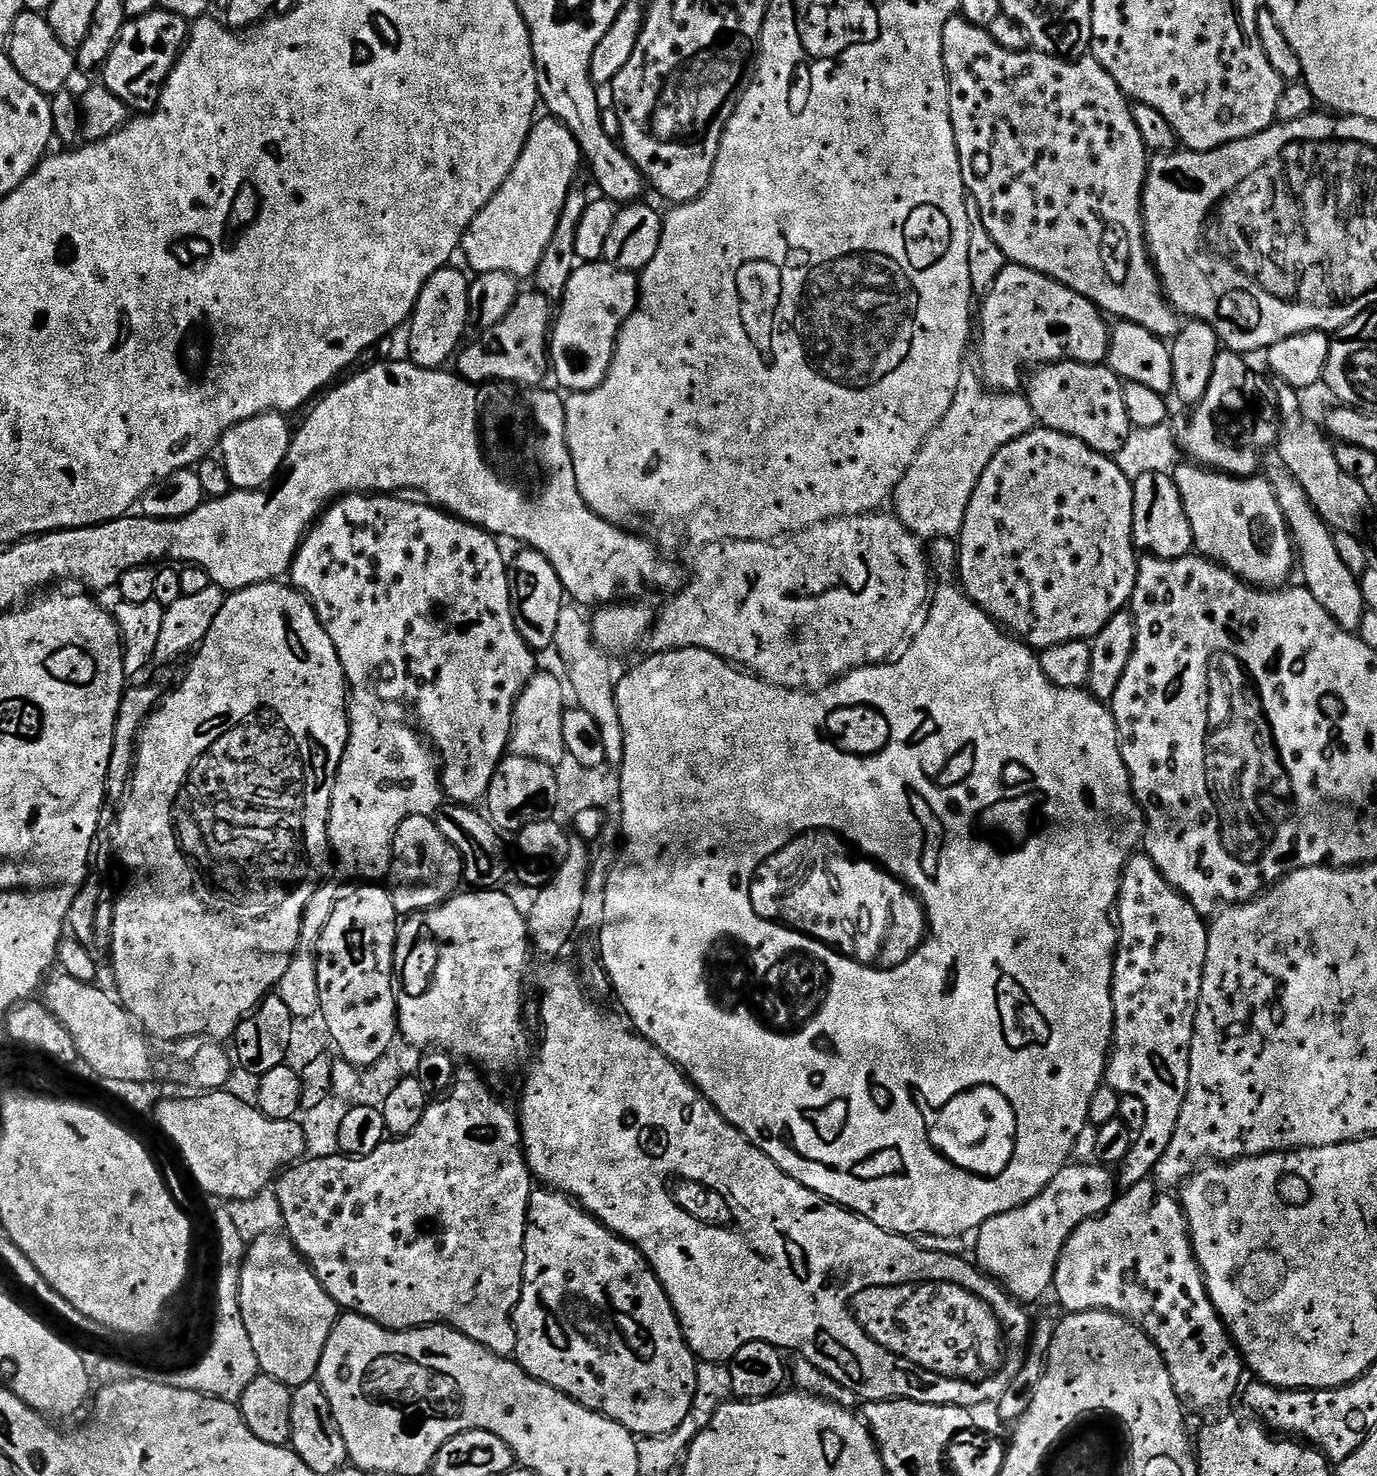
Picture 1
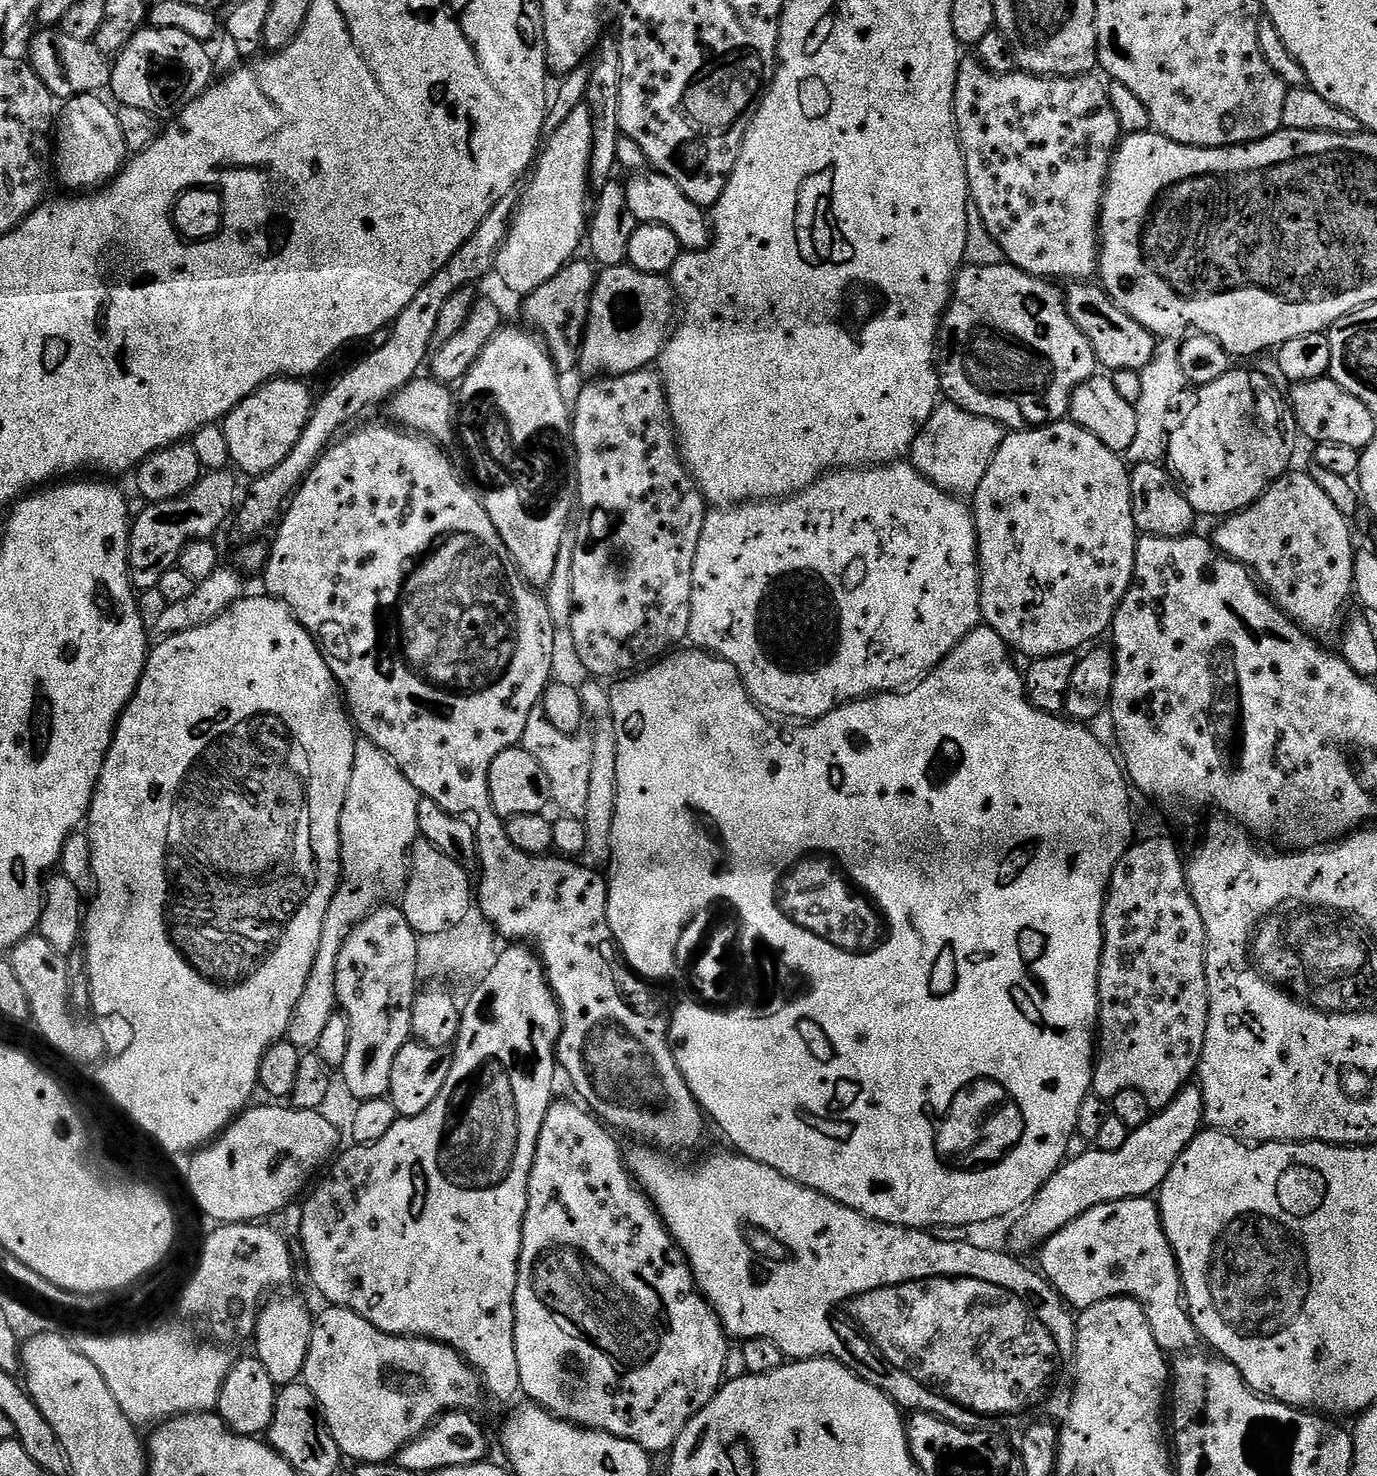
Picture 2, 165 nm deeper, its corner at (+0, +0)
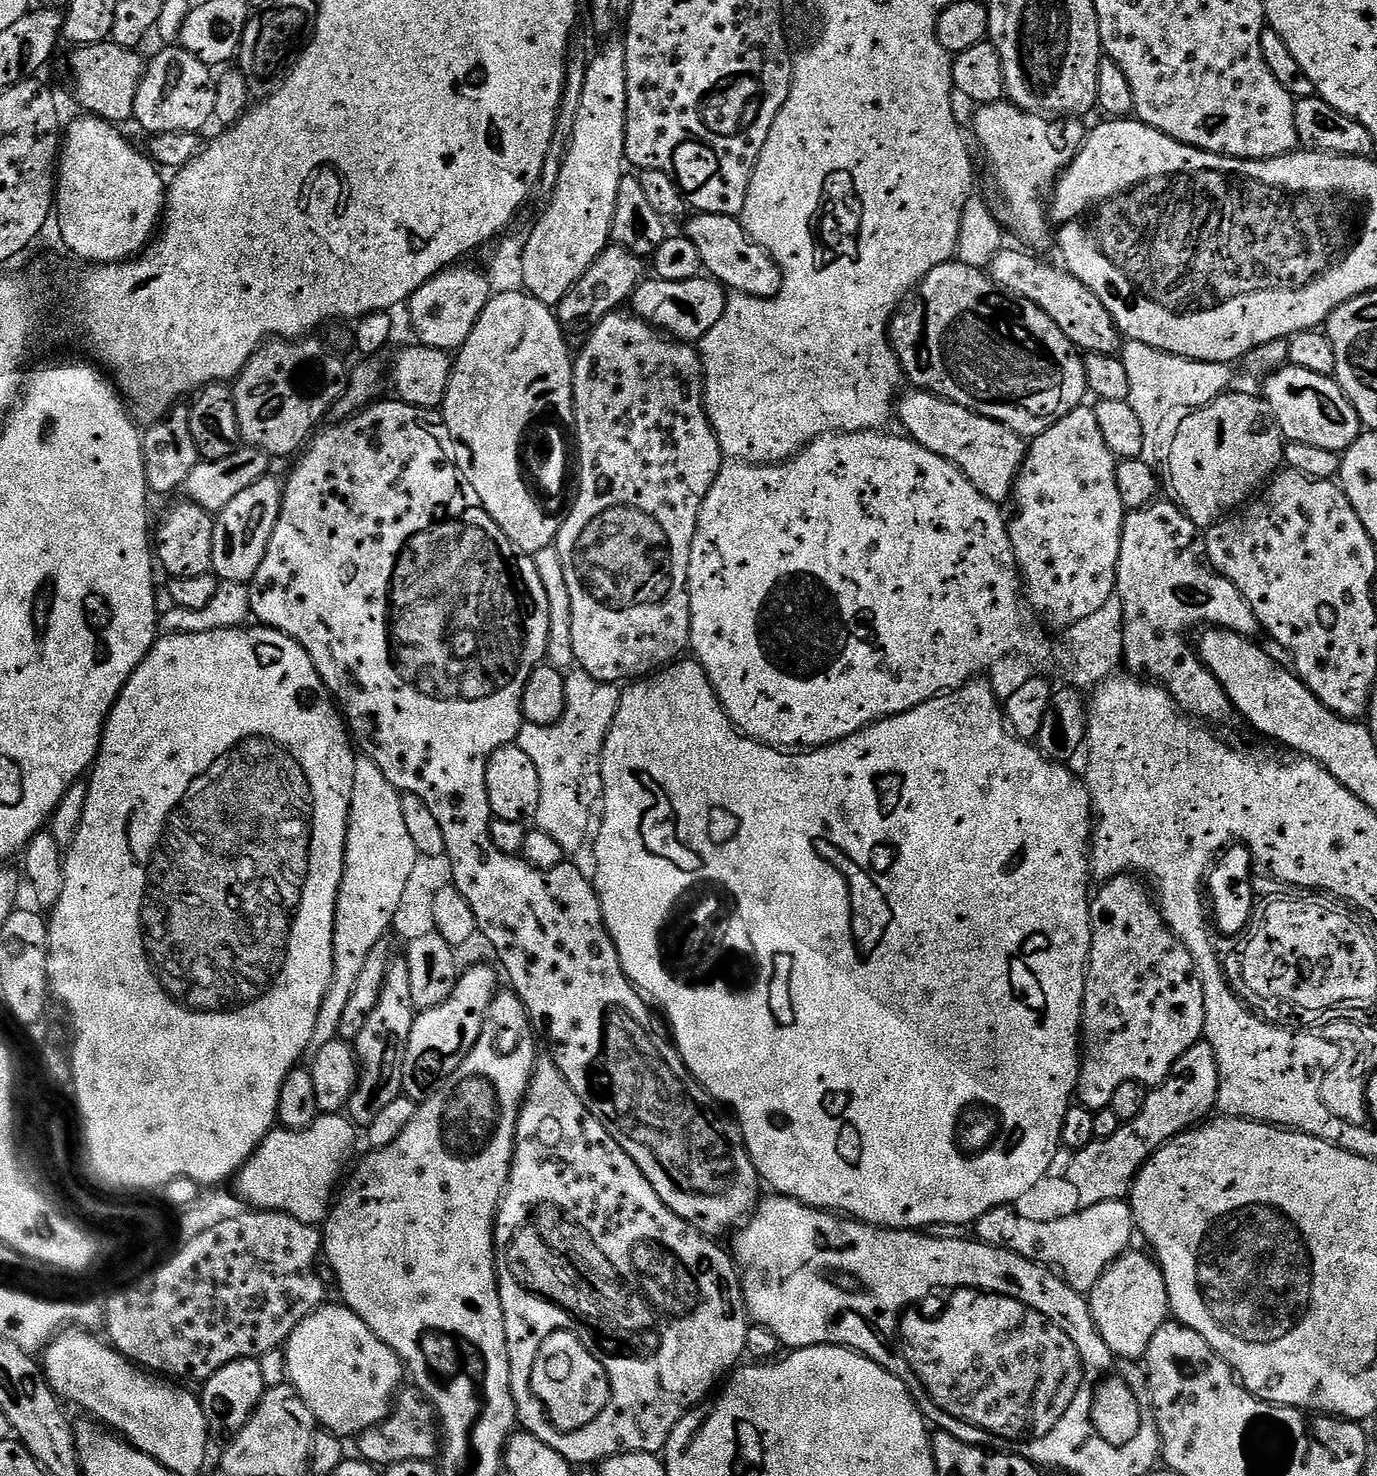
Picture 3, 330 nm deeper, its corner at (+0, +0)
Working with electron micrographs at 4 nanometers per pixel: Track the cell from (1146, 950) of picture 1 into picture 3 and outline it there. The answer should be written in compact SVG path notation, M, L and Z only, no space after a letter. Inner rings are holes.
M1125 874L1123 876L1115 876L1112 880L1103 881L1099 887L1100 889L1097 892L1095 889L1094 895L1090 900L1092 949L1088 955L1088 971L1084 973L1082 1059L1080 1061L1080 1077L1076 1083L1075 1095L1075 1099L1083 1107L1089 1108L1094 1114L1099 1112L1101 1108L1108 1107L1110 1098L1114 1098L1114 1090L1118 1090L1118 1086L1122 1086L1122 1082L1142 1082L1149 1086L1164 1083L1164 1079L1170 1074L1174 1062L1178 1062L1178 1058L1182 1058L1182 1054L1186 1054L1186 1050L1190 1050L1190 1046L1201 1043L1204 1035L1204 1019L1206 1018L1206 1006L1203 1000L1203 982L1197 972L1198 960L1194 952L1186 950L1186 946L1182 946L1180 939L1172 933L1168 923L1164 921L1164 913L1160 911L1149 885L1139 875Z

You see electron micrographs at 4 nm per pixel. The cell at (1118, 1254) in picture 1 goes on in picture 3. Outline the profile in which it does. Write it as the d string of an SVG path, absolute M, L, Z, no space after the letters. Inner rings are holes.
M1124 1200L1081 1207L1069 1217L1050 1222L1034 1222L1026 1218L1023 1211L1005 1206L982 1214L974 1221L975 1228L974 1236L980 1243L1004 1248L1007 1252L1052 1269L1065 1284L1081 1294L1091 1293L1106 1269L1133 1247L1132 1232L1134 1236L1137 1231L1136 1221L1132 1219L1131 1203Z

